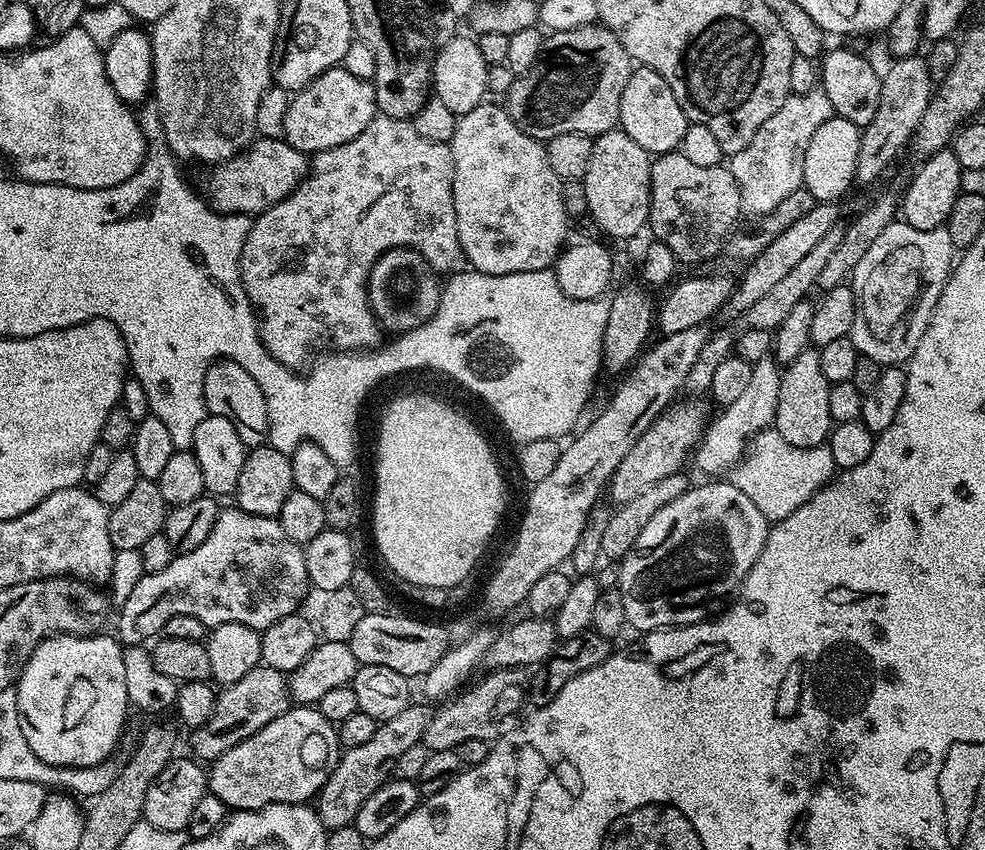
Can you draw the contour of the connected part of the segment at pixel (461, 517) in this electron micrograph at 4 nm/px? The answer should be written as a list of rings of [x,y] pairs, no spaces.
[[[400,396],[389,402],[380,420],[380,437],[376,440],[376,501],[370,504],[370,516],[371,512],[372,536],[376,539],[376,548],[385,566],[397,576],[397,581],[423,588],[436,586],[449,589],[473,575],[472,567],[479,562],[484,547],[491,542],[504,516],[504,476],[500,473],[500,464],[487,438],[458,409],[451,408],[446,401],[436,396]]]

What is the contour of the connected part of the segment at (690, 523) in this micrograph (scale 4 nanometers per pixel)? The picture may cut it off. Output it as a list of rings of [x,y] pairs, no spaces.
[[[720,482],[704,483],[708,484],[700,484],[697,488],[696,485],[689,487],[688,491],[680,497],[667,503],[662,510],[658,510],[654,514],[654,518],[646,523],[642,532],[638,534],[633,548],[619,561],[620,583],[618,591],[622,594],[622,606],[626,606],[626,624],[629,629],[637,628],[637,633],[657,632],[660,628],[683,628],[685,624],[701,624],[704,620],[725,611],[726,605],[737,595],[746,574],[754,566],[758,554],[762,554],[762,546],[766,542],[770,527],[770,521],[762,514],[762,510],[758,510],[758,506],[754,506],[754,502],[750,502],[750,498],[746,498],[746,494],[742,494],[742,490],[738,490],[731,482],[725,482],[725,484],[716,484]]]

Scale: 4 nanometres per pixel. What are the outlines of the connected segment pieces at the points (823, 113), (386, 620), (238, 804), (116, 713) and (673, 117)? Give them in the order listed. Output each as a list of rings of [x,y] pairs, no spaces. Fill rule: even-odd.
[[[822,90],[804,96],[789,94],[786,102],[762,122],[762,127],[742,150],[731,153],[732,177],[740,191],[740,207],[745,213],[753,212],[757,218],[770,214],[782,202],[791,200],[794,190],[804,182],[802,162],[806,162],[806,146],[814,138],[814,130],[833,116],[830,98]]]
[[[365,612],[347,640],[350,650],[354,650],[357,665],[387,666],[398,670],[398,674],[409,678],[422,678],[446,654],[450,647],[448,632],[440,624],[427,624],[412,616],[401,614],[374,614]]]
[[[292,706],[283,712],[274,722],[266,722],[258,734],[250,734],[246,742],[230,746],[226,754],[211,761],[208,773],[208,791],[213,792],[229,810],[258,810],[267,804],[308,804],[319,793],[328,776],[340,761],[340,739],[336,737],[336,728],[320,713],[316,706]]]
[[[50,636],[34,650],[20,671],[14,687],[17,692],[18,714],[26,742],[44,763],[54,767],[97,767],[116,748],[124,732],[124,719],[130,711],[126,692],[125,667],[119,639],[104,636]]]
[[[633,67],[630,78],[626,82],[626,90],[622,90],[622,102],[620,103],[619,127],[642,150],[650,154],[661,152],[675,152],[682,142],[682,134],[686,134],[689,126],[688,115],[678,106],[678,98],[674,98],[674,90],[670,90],[670,85],[662,74],[658,74],[649,68]]]

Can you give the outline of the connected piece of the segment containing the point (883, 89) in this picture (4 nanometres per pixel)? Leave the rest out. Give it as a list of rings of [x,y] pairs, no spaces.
[[[913,54],[899,57],[892,63],[887,72],[885,70],[881,75],[877,113],[860,132],[855,166],[855,181],[858,184],[876,181],[903,148],[909,145],[934,94],[934,81],[925,57]]]

